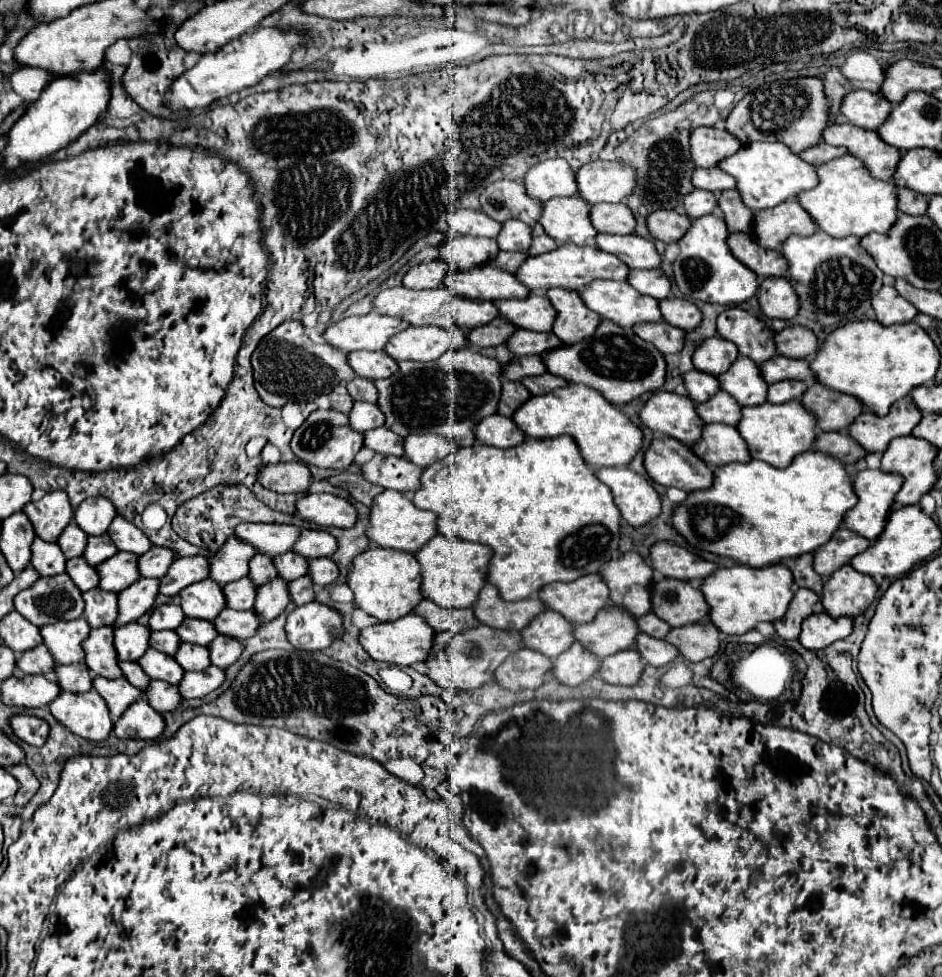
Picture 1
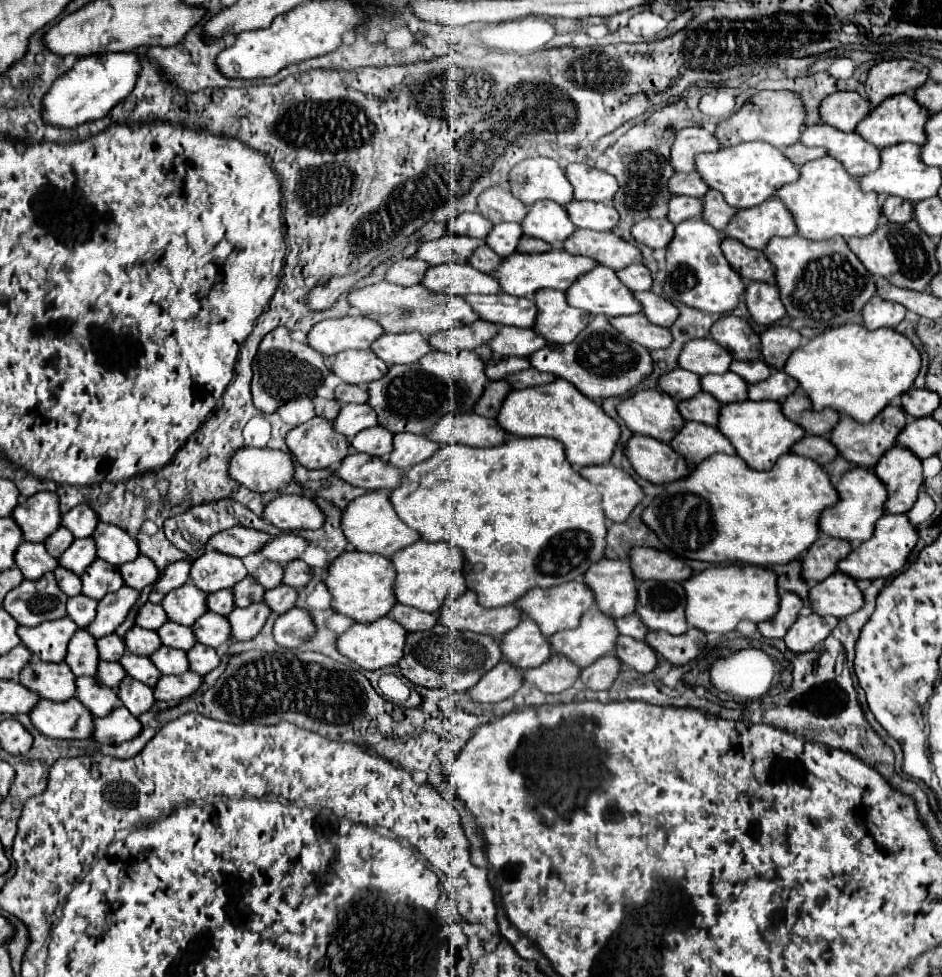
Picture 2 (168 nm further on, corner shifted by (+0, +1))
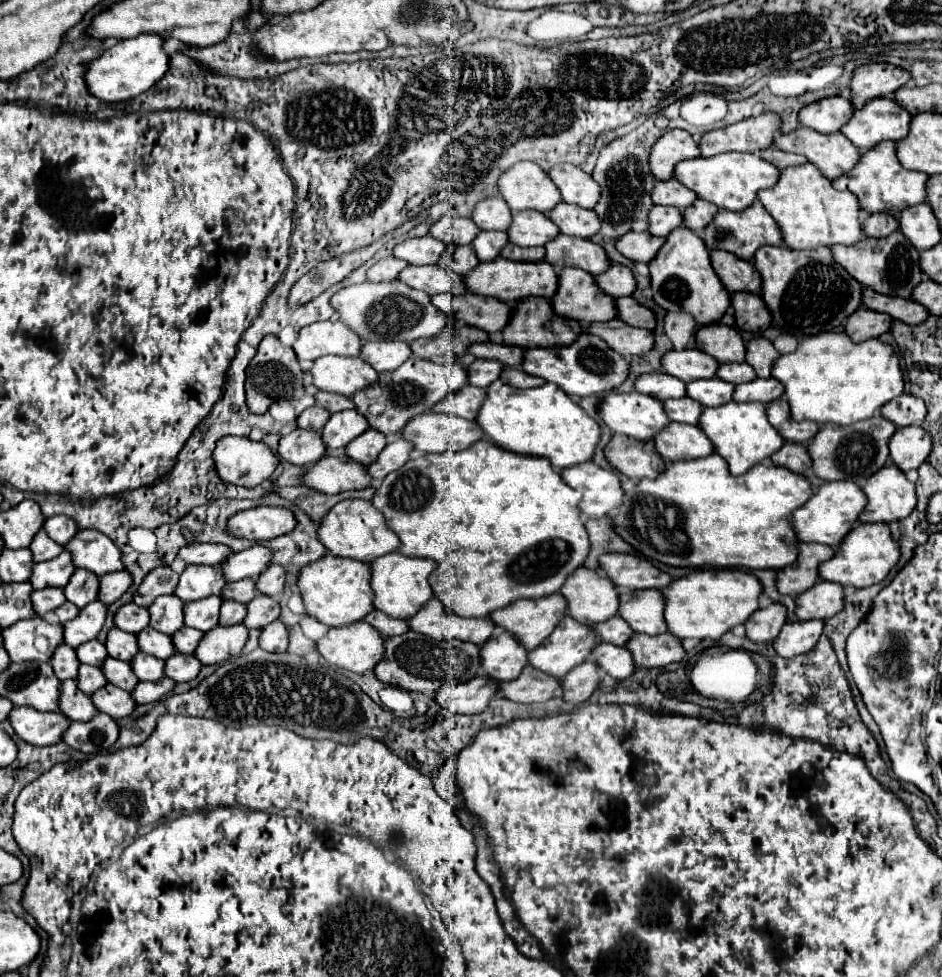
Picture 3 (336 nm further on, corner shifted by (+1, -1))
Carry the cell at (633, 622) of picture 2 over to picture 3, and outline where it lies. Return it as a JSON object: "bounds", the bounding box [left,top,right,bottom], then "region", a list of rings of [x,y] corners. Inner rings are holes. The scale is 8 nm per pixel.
{"bounds":[593,616,633,646],"region":[[[613,616],[613,618],[609,618],[609,620],[601,622],[601,624],[595,624],[593,632],[599,636],[601,642],[623,646],[625,640],[629,640],[633,630],[625,624],[625,620],[621,620],[621,616]]]}

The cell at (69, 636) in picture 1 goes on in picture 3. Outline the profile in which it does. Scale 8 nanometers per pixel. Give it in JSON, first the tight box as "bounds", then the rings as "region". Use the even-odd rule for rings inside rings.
{"bounds":[1,618,61,662],"region":[[[29,618],[5,628],[1,636],[11,662],[49,662],[57,644],[61,644],[61,624],[49,624],[43,618]]]}

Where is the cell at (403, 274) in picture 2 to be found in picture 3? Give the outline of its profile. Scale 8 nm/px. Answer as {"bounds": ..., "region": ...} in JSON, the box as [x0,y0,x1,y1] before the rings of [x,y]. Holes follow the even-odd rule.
{"bounds":[367,256,405,282],"region":[[[395,256],[377,260],[369,270],[367,270],[367,280],[369,282],[387,282],[387,280],[397,280],[397,272],[405,268],[405,260],[397,260]]]}

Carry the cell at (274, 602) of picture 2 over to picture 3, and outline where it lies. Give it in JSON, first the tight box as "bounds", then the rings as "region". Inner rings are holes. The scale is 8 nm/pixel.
{"bounds":[243,596,279,630],"region":[[[255,596],[249,604],[247,604],[247,616],[243,620],[245,628],[253,630],[253,628],[265,628],[267,624],[271,624],[273,620],[279,618],[279,604],[275,598],[271,596]]]}

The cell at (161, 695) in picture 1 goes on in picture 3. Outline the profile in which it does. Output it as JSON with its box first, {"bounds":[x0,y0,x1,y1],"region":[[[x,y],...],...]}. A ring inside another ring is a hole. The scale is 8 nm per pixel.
{"bounds":[91,684,135,720],"region":[[[111,684],[99,688],[97,692],[93,692],[91,702],[95,704],[95,708],[99,712],[111,716],[113,720],[129,716],[133,712],[133,708],[135,708],[129,692],[121,692],[121,688],[113,688]]]}

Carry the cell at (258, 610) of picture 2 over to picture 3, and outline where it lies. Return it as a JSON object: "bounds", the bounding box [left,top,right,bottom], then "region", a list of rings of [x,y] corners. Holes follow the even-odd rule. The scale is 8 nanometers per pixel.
{"bounds":[193,624,249,666],"region":[[[235,624],[233,628],[215,626],[213,630],[203,634],[203,638],[201,638],[197,650],[193,652],[193,656],[203,666],[227,662],[229,658],[239,656],[241,648],[247,642],[247,634],[249,634],[249,630],[243,624]]]}

